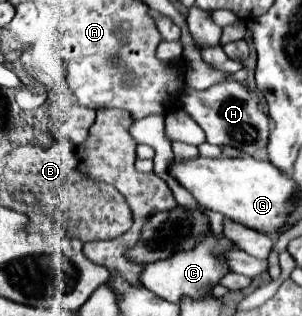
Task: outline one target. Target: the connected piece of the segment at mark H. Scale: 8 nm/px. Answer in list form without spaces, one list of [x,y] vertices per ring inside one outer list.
[[[225,81],[205,91],[185,87],[179,101],[181,109],[197,121],[197,125],[205,131],[207,141],[213,145],[231,145],[237,147],[241,155],[253,157],[255,153],[263,151],[269,143],[269,117],[259,109],[259,103],[251,97],[245,85],[237,81]]]

